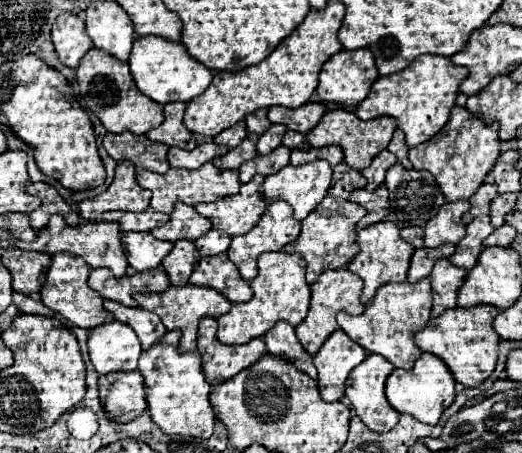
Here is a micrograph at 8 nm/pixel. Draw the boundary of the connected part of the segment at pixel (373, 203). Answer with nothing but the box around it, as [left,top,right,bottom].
[349,184,391,228]

